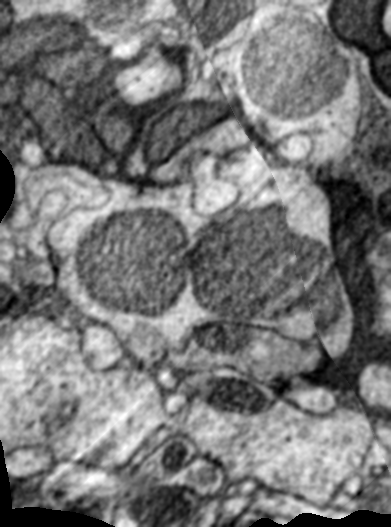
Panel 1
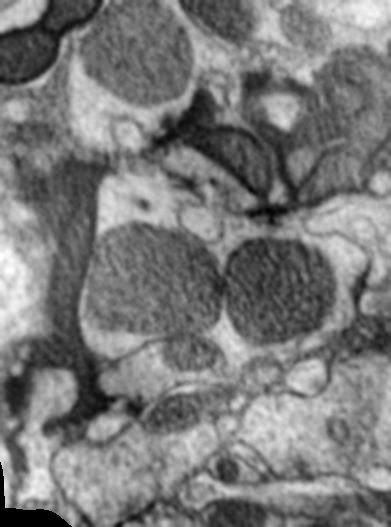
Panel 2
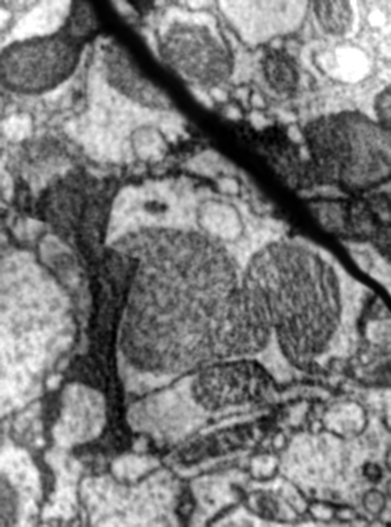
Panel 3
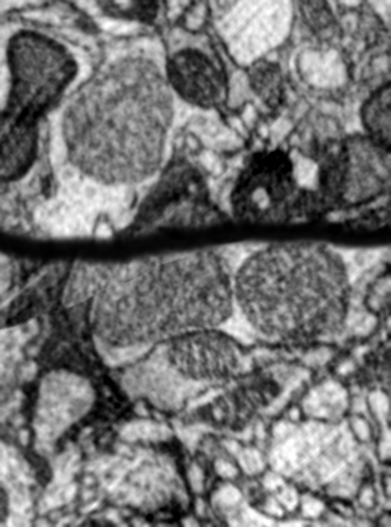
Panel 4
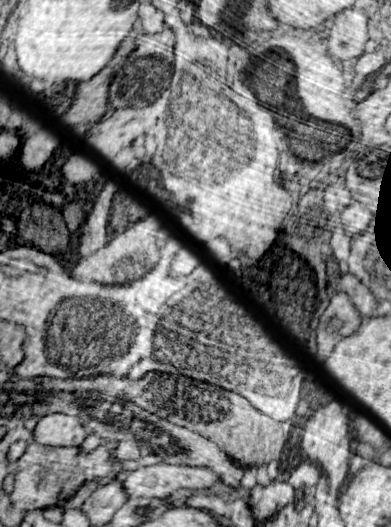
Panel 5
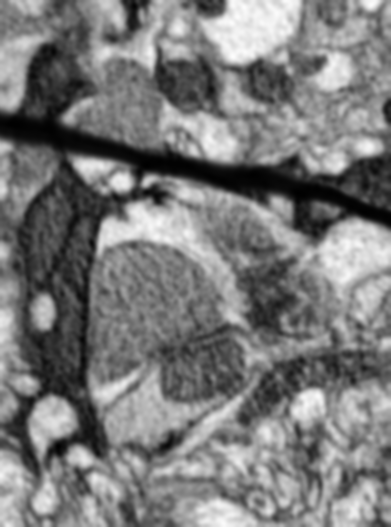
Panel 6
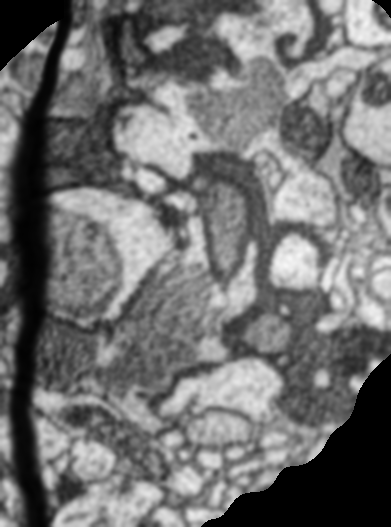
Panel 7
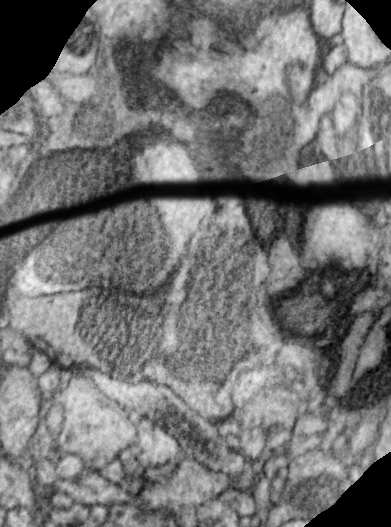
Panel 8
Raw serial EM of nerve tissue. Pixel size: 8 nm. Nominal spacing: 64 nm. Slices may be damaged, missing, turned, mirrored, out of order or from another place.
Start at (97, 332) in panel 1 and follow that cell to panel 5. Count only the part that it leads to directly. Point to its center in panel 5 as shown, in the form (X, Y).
(56, 431)

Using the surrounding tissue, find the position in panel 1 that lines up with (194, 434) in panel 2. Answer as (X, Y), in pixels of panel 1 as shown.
(211, 417)

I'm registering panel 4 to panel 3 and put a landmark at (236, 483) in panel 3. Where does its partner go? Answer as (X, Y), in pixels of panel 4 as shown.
(229, 465)

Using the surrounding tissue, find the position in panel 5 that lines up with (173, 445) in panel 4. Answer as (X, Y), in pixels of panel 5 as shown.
(249, 502)

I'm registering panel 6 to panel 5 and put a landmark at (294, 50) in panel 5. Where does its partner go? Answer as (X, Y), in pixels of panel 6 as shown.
(30, 47)

